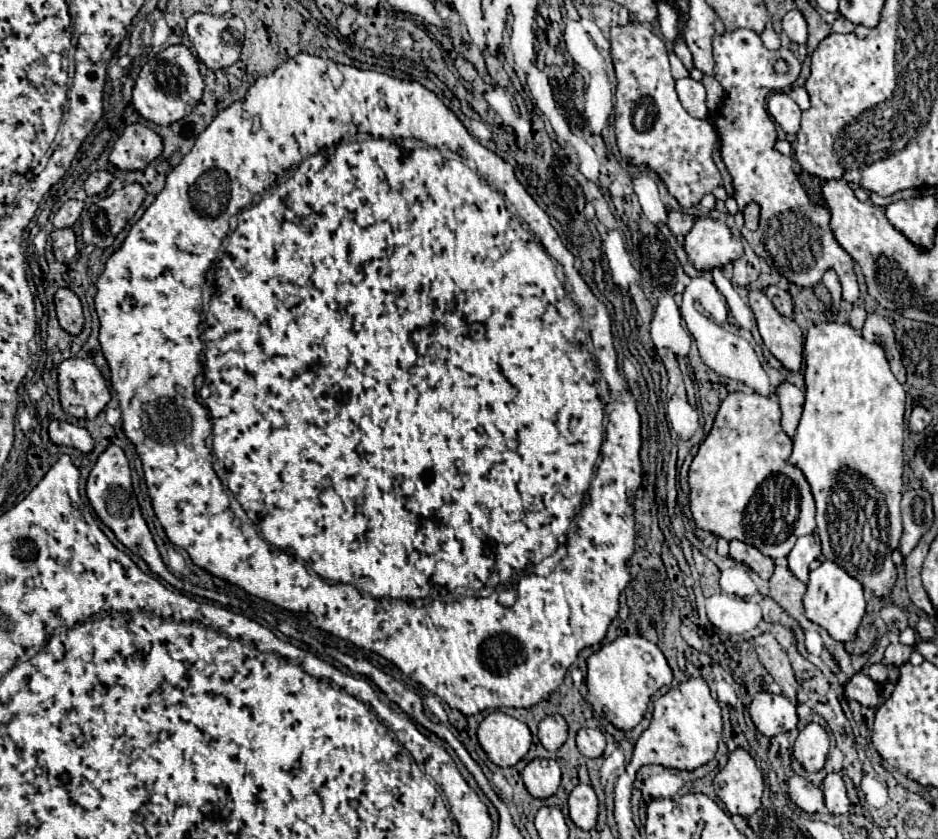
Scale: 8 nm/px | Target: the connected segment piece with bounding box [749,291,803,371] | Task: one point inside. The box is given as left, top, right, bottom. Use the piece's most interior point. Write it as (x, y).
(782, 337)

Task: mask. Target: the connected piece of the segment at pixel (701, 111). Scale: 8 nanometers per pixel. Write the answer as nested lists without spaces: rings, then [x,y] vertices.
[[[685,77],[675,81],[675,91],[679,95],[681,105],[685,107],[685,111],[697,119],[705,119],[707,117],[707,105],[705,105],[705,87],[703,83]]]

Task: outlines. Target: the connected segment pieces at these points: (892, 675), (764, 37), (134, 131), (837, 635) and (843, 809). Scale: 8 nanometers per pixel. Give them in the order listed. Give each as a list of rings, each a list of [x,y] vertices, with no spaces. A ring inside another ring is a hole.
[[[875,663],[867,669],[867,675],[875,681],[875,683],[883,683],[885,679],[891,679],[891,681],[897,681],[899,677],[899,669],[897,667],[887,667],[883,663]]]
[[[767,25],[767,29],[761,33],[761,41],[763,41],[763,45],[765,45],[767,49],[771,49],[771,51],[781,47],[781,43],[779,43],[779,35],[773,31],[771,25]]]
[[[127,125],[115,143],[109,161],[121,171],[143,171],[163,151],[161,137],[147,125]]]
[[[823,561],[817,569],[811,569],[807,591],[803,595],[803,605],[805,617],[823,627],[833,639],[841,643],[855,639],[855,631],[865,615],[863,587],[833,561]]]
[[[829,773],[823,779],[823,795],[825,795],[825,805],[829,809],[829,813],[833,815],[841,815],[849,811],[849,799],[847,799],[847,791],[845,791],[845,783],[843,777],[839,773]]]

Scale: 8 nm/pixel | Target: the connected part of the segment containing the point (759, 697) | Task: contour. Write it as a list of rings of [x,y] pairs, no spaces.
[[[767,691],[757,693],[751,701],[749,715],[757,731],[765,737],[775,737],[797,729],[795,705],[785,695],[771,695]]]

